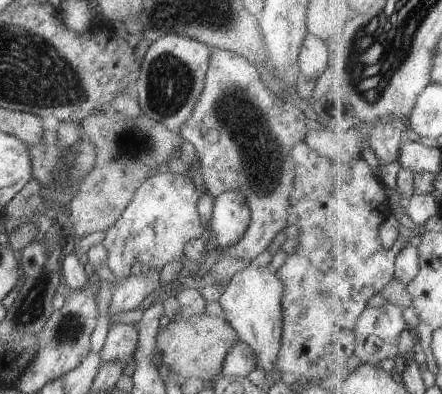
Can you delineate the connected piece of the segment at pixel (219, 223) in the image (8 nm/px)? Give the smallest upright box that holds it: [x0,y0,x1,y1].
[209,191,251,252]

